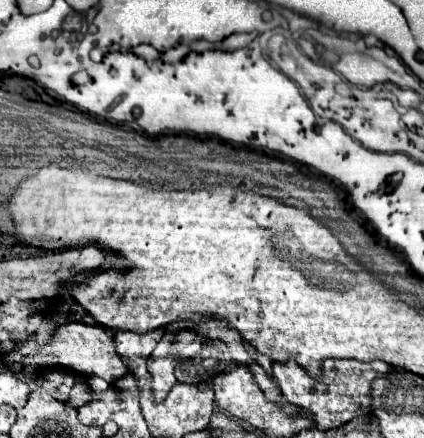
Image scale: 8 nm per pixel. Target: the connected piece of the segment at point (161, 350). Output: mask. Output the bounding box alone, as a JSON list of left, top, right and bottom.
[148,334,178,402]

